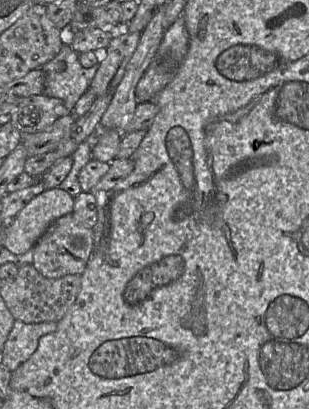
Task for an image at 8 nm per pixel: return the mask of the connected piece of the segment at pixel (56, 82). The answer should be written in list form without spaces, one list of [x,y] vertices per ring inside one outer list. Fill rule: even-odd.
[[[69,34],[60,52],[41,66],[45,74],[43,94],[59,98],[63,102],[63,114],[70,114],[79,98],[90,87],[98,64],[84,68],[79,61],[79,53],[69,45]]]

